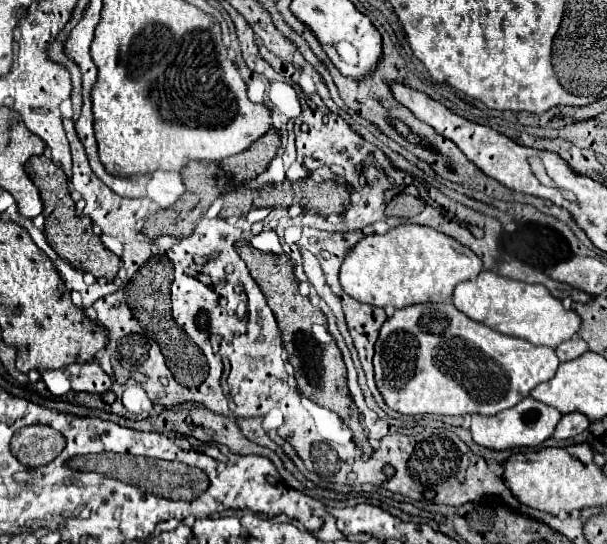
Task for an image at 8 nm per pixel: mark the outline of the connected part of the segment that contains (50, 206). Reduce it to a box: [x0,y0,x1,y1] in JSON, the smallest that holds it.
[29,155,121,281]

